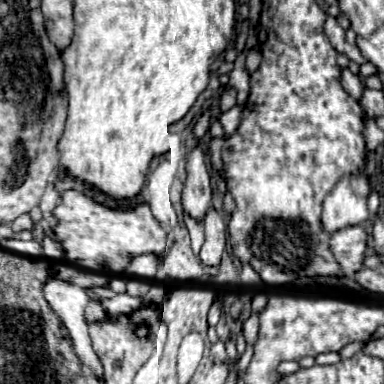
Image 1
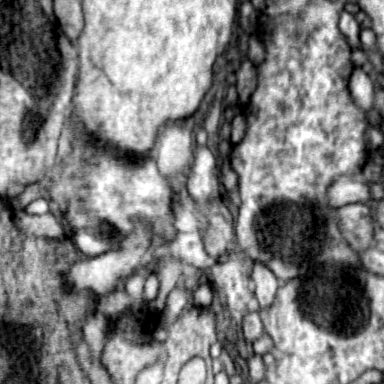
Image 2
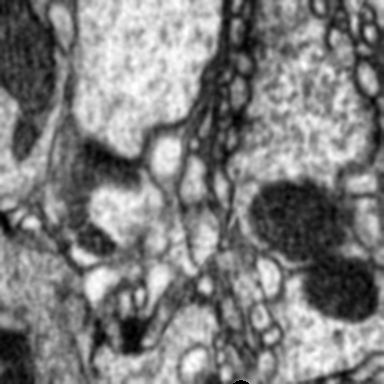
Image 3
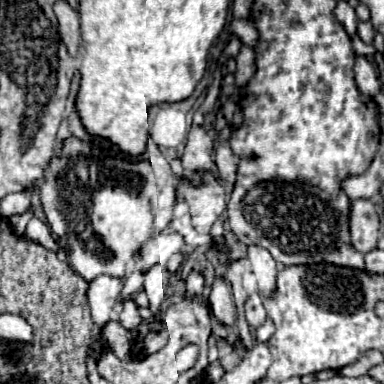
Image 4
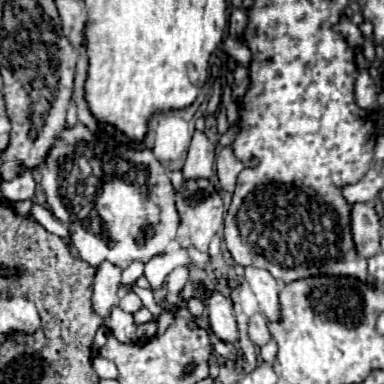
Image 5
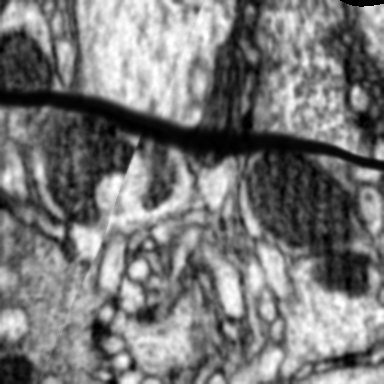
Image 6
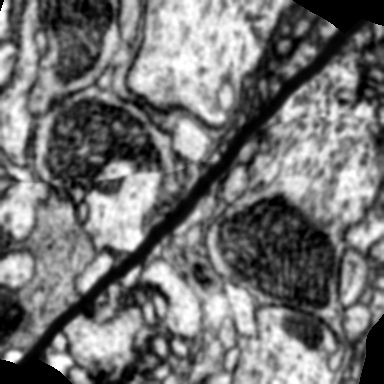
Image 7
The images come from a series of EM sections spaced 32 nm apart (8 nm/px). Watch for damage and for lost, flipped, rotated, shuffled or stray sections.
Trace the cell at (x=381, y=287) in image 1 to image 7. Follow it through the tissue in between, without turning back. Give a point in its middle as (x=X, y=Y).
(x=356, y=320)

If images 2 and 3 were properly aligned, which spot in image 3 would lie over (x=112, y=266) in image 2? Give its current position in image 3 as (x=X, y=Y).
(x=104, y=276)

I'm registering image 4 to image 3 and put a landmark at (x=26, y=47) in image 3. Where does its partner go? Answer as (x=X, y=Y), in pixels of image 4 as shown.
(x=32, y=38)

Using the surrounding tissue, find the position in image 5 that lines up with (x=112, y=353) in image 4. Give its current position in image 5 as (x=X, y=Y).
(x=114, y=335)

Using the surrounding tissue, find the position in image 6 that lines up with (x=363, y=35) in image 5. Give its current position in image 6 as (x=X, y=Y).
(x=352, y=54)

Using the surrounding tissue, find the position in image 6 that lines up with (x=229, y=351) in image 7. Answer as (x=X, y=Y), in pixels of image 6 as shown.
(x=275, y=324)

